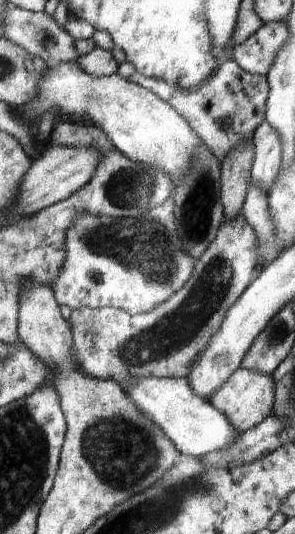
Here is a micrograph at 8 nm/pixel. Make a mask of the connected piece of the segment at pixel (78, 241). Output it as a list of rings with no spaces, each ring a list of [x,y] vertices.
[[[170,197],[166,203],[148,210],[148,213],[140,217],[78,215],[74,219],[74,225],[70,224],[69,232],[66,233],[66,261],[52,288],[59,306],[64,304],[73,310],[86,306],[115,307],[138,315],[152,311],[162,301],[168,301],[193,275],[196,262],[190,255],[182,253],[182,241],[178,237],[177,225],[174,222],[174,201]]]

